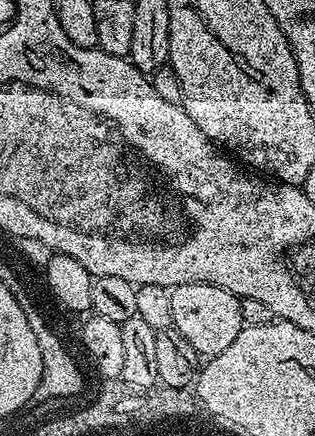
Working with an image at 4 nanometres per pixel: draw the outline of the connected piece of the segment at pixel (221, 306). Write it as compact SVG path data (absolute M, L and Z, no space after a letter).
M191 282L181 284L171 291L171 318L173 327L177 328L179 334L187 338L187 342L194 347L202 357L217 356L242 330L241 322L241 300L231 290L223 290L223 286L214 284L200 284Z

